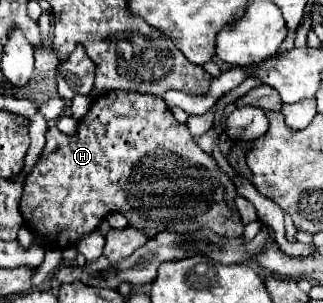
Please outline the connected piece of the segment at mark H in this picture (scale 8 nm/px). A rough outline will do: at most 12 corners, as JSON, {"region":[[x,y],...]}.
{"region":[[164,99],[48,129],[20,213],[44,247],[112,211],[240,237],[236,189]]}

